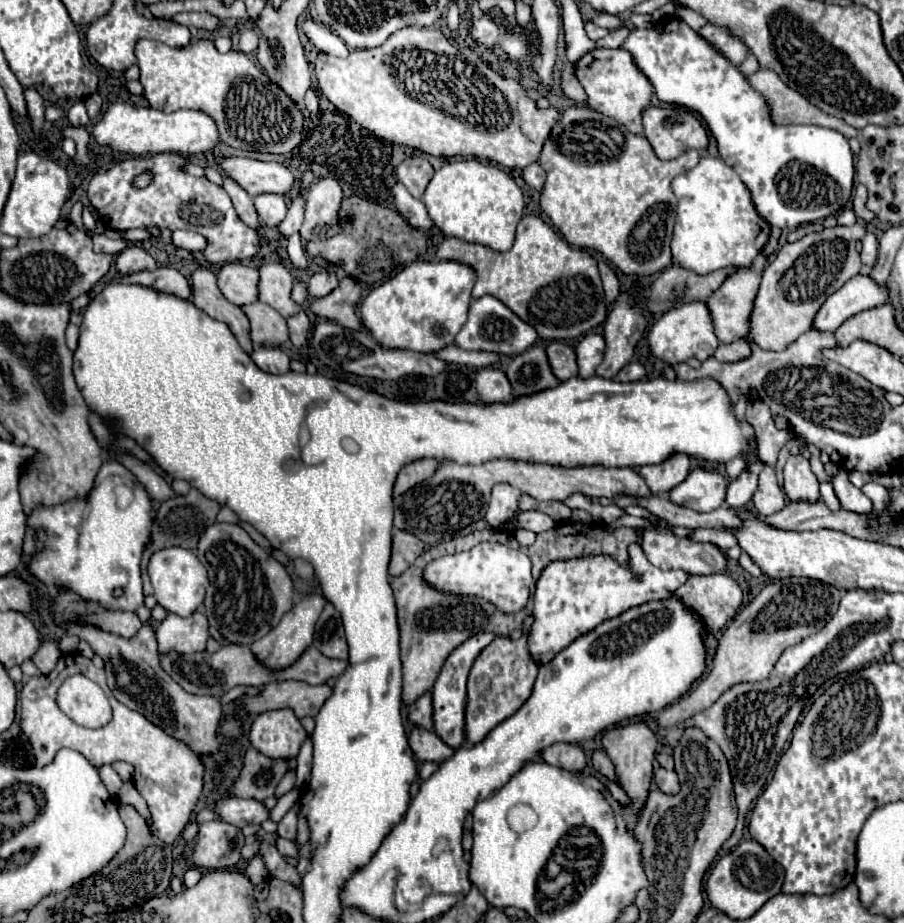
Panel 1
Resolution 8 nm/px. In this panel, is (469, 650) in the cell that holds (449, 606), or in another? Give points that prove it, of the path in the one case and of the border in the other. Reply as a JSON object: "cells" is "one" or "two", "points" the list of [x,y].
{"cells":"two","points":[[430,692],[445,660],[447,660],[447,656],[459,644],[463,644],[467,638],[479,632],[490,632],[495,634],[496,637]]}

